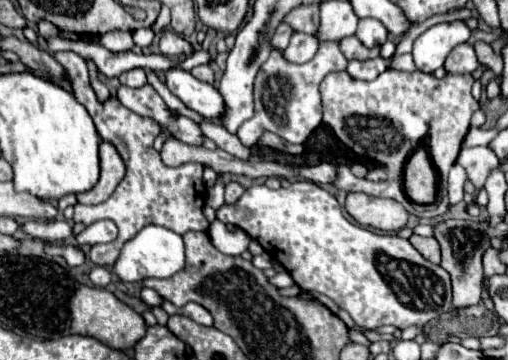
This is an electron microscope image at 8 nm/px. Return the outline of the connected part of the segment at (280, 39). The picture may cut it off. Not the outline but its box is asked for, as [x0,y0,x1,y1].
[271,24,293,50]

